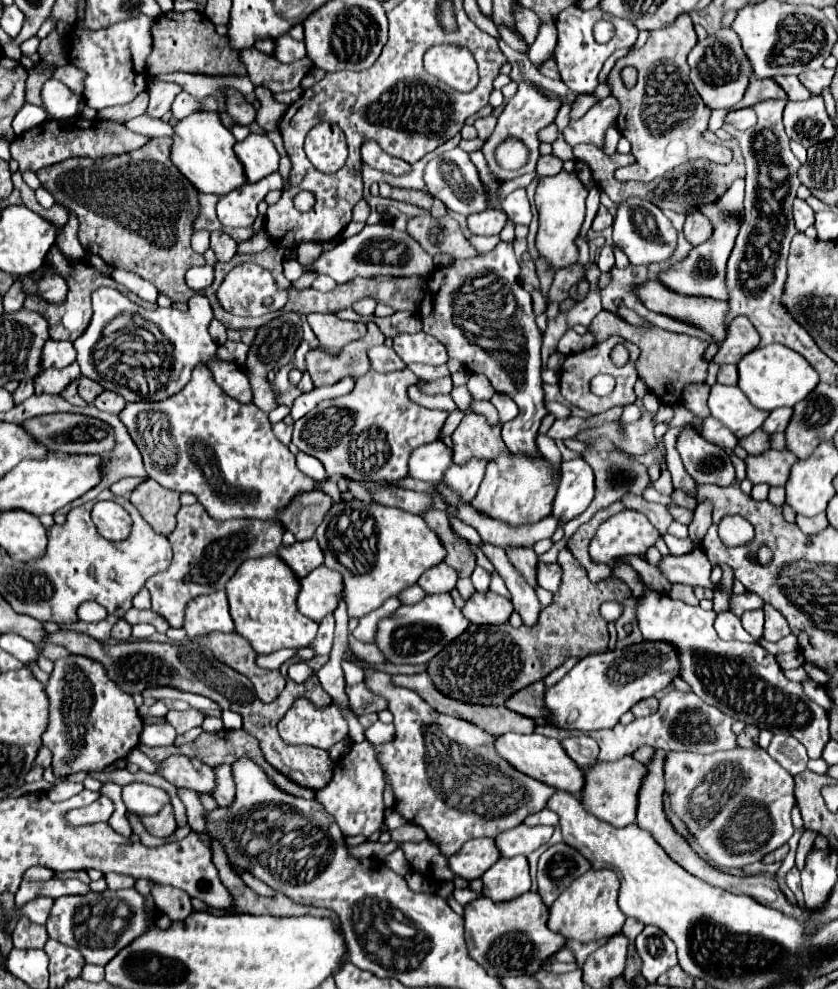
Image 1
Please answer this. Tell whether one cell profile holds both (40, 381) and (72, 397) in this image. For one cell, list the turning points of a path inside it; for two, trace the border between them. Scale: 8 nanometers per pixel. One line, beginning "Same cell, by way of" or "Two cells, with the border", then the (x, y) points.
Two cells, with the border (60, 394), (62, 393), (62, 391), (64, 391), (64, 389), (66, 389), (68, 385), (70, 385), (70, 383), (72, 383), (72, 381), (79, 380)

